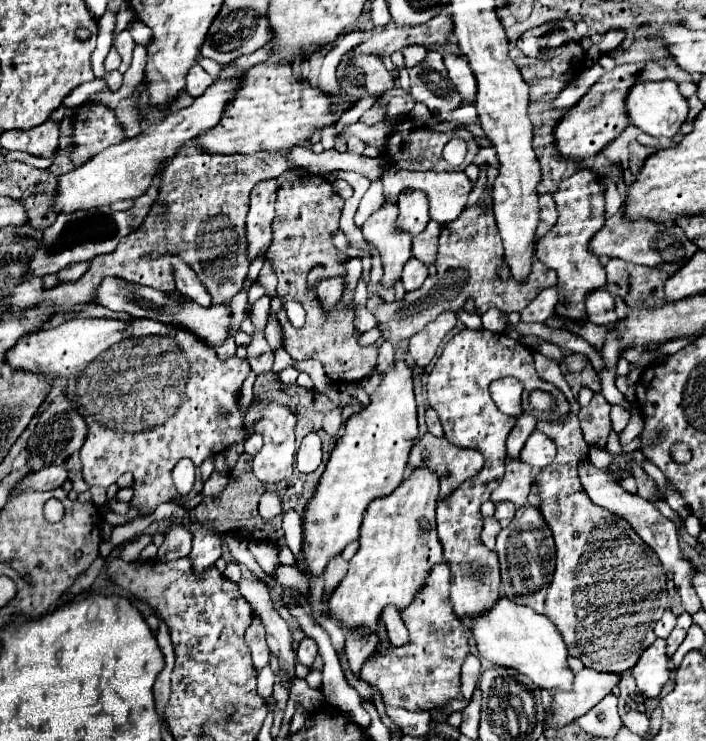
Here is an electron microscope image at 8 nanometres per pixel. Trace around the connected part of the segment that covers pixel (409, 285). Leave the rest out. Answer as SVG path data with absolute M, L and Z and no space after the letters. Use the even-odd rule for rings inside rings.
M409 259L407 263L405 263L405 269L403 269L403 277L401 277L401 281L403 281L403 287L405 287L405 291L415 291L415 289L419 289L421 285L423 285L423 281L427 279L427 267L421 263L421 261L417 261L417 259Z

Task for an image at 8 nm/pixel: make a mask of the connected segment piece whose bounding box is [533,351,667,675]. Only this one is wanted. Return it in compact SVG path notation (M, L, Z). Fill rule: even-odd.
M533 351L533 357L537 375L561 389L571 405L569 417L563 423L537 423L537 429L557 445L553 463L543 467L537 475L541 513L557 545L557 567L547 589L545 615L563 635L571 657L579 657L589 669L621 675L629 671L655 641L655 623L667 609L663 571L659 569L657 555L641 541L629 523L589 501L577 477L581 457L589 451L577 419L581 405L571 393L559 363L537 351Z

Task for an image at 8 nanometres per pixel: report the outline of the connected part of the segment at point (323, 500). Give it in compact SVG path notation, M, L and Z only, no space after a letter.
M401 355L383 375L381 385L371 395L371 403L347 419L345 435L335 445L317 491L307 503L303 521L303 553L311 575L321 575L327 563L337 557L347 543L359 537L361 519L367 505L375 497L385 497L401 485L407 457L417 435L413 371L407 357Z

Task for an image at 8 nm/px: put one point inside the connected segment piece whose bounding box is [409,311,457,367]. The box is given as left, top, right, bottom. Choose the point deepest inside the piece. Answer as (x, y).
(423, 346)

